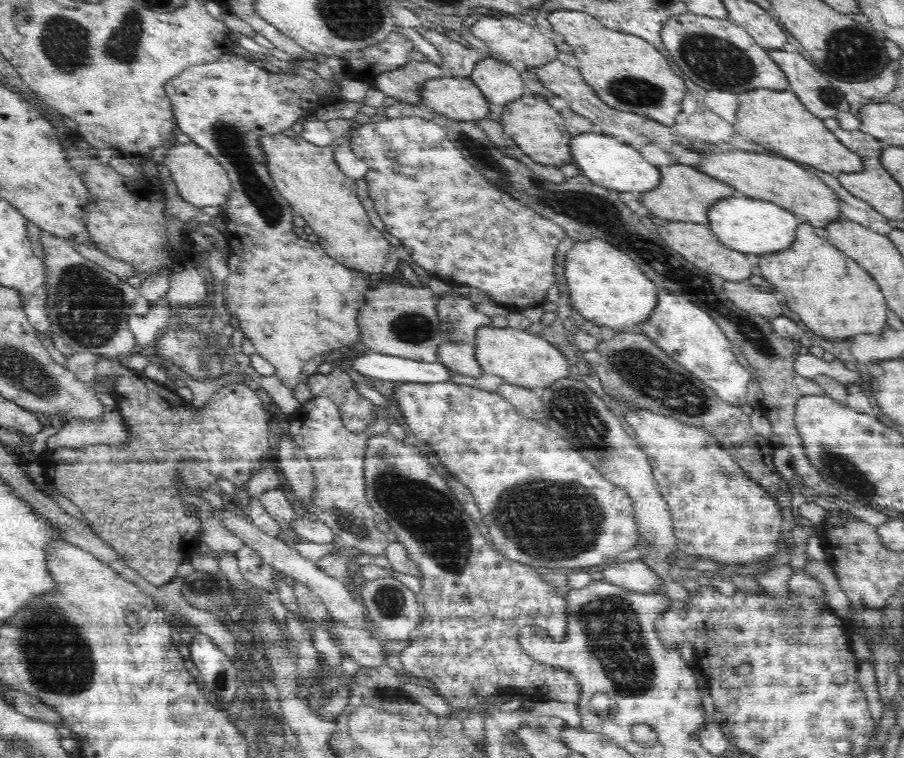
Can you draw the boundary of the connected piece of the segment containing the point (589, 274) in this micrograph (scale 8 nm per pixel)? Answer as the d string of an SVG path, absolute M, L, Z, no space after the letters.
M576 240L565 255L565 276L571 304L596 326L607 326L617 333L648 320L657 304L657 286L622 249L606 240Z

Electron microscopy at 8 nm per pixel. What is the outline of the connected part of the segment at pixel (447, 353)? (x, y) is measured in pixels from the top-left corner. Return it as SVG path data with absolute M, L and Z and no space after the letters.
M443 343L438 348L438 355L442 365L453 374L478 378L485 373L476 361L475 346L473 343Z

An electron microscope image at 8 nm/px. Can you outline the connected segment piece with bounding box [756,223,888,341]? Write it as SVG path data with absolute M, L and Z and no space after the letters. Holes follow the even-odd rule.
M801 223L796 231L792 248L784 252L758 255L758 275L766 278L782 296L786 296L792 312L816 334L830 341L842 341L842 338L856 334L880 332L886 326L886 302L880 287L872 276L862 270L854 260L850 260L835 245L824 237L818 236L816 228ZM832 326L856 326L856 328L832 328Z

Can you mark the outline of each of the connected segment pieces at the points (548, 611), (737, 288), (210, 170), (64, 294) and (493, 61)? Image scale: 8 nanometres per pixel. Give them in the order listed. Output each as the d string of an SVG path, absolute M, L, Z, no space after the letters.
M374 435L371 436L367 442L365 450L365 457L363 460L364 477L365 477L365 497L367 498L370 508L378 515L384 522L387 522L391 529L397 534L397 541L402 543L409 554L409 557L417 564L420 569L421 580L421 597L422 604L426 606L426 612L422 612L424 620L422 625L418 626L416 633L411 639L411 643L400 653L400 662L404 665L404 668L409 674L420 678L426 678L436 686L435 691L441 697L444 697L448 701L448 704L453 707L475 707L480 703L485 703L486 697L490 695L498 694L498 688L516 688L516 692L520 692L522 696L532 696L534 700L540 700L542 696L542 690L547 688L548 699L557 700L558 702L571 702L572 704L578 704L580 702L580 681L566 669L540 664L536 659L532 658L527 652L524 652L524 648L520 648L520 642L518 642L518 634L524 626L540 626L548 632L548 636L552 636L554 640L562 640L564 635L567 634L568 613L567 613L567 596L568 591L573 589L572 587L556 587L556 584L548 583L548 580L544 580L544 574L548 573L543 568L543 572L540 572L540 568L534 568L526 564L522 564L513 560L508 560L498 549L492 544L492 540L488 540L488 536L484 536L478 532L476 523L470 518L470 515L464 510L463 504L456 500L456 496L450 486L446 484L446 478L442 478L436 470L434 470L432 464L428 463L428 459L424 456L424 451L418 444L409 445L406 441L396 439L388 435Z
M741 281L724 282L725 296L744 312L754 312L769 321L782 315L784 298L778 292L763 292L756 286L744 286Z
M178 144L168 149L164 163L171 172L171 177L176 181L176 188L180 196L188 203L199 209L204 206L221 206L228 200L228 194L232 191L232 184L225 168L204 150L196 145Z
M41 231L40 244L46 252L46 310L50 318L52 333L56 334L66 342L75 352L90 352L102 357L108 357L108 361L118 362L119 357L131 353L136 346L135 335L128 326L130 306L139 297L138 285L122 280L113 273L110 273L102 266L90 261L80 255L74 247L64 242L62 237L54 236L46 231Z
M496 57L480 60L470 78L488 101L500 106L518 100L526 93L521 68Z

